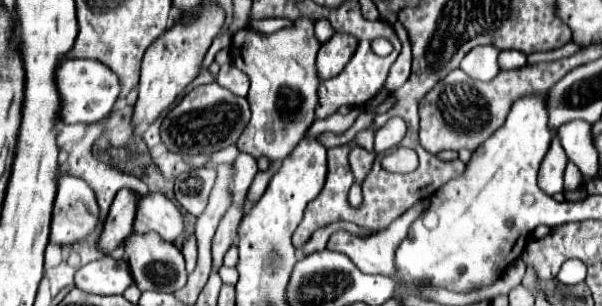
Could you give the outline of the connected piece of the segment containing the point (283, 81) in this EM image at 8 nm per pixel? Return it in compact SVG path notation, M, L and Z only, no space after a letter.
M295 20L293 26L277 30L273 34L259 34L257 30L239 30L231 42L233 64L243 70L251 80L247 100L251 104L251 120L237 140L241 152L253 158L267 156L269 160L283 160L305 136L307 128L315 120L319 74L315 58L319 52L319 40L313 34L313 20Z

